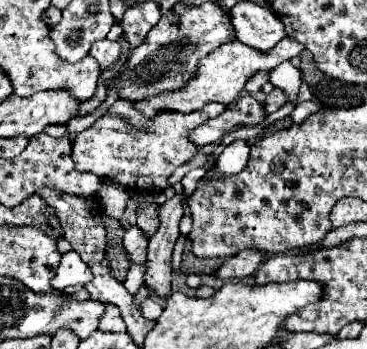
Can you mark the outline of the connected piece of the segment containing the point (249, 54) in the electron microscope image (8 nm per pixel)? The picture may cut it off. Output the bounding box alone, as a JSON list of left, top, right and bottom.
[137,38,303,116]

